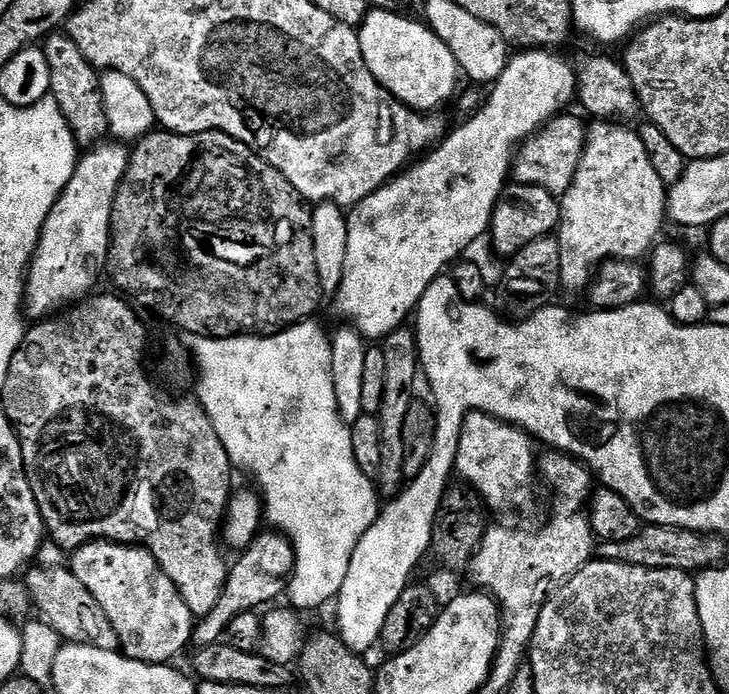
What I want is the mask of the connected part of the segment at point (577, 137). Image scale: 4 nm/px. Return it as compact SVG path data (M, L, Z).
M568 115L555 116L539 132L528 137L523 144L515 149L510 173L511 179L515 183L542 186L557 198L564 196L566 190L570 190L578 162L584 153L586 124L578 117Z

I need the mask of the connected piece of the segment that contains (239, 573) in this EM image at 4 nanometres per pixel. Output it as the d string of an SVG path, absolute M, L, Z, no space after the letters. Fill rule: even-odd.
M261 531L237 556L240 557L229 567L228 581L224 584L218 606L214 606L210 614L199 617L198 623L192 629L191 647L193 649L221 643L225 639L230 622L234 622L238 614L246 614L263 609L265 606L275 605L279 601L276 599L279 596L281 599L288 591L288 583L292 581L292 575L296 569L296 555L291 542L283 532Z

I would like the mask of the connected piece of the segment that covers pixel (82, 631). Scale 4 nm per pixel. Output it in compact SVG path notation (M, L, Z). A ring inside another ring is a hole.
M67 567L27 569L26 585L35 611L59 634L61 641L82 646L94 646L94 650L117 651L120 639L114 630L114 622L106 618L106 610L98 606L94 594L78 582L78 578Z

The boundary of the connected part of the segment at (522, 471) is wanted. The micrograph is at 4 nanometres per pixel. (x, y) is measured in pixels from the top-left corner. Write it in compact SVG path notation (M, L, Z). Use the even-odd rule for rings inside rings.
M469 412L460 431L455 471L463 483L475 489L489 509L492 507L496 512L508 512L511 508L524 508L532 500L532 472L534 476L534 469L538 464L538 452L532 447L532 437L516 425L508 424L505 420L497 420L485 412Z

